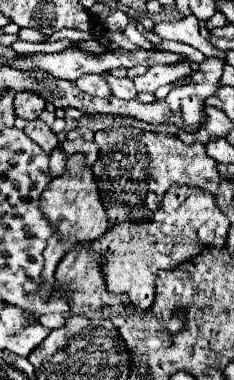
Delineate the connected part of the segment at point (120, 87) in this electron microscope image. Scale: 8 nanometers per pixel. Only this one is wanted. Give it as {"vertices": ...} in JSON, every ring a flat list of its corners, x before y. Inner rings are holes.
{"vertices":[[108,72,103,73,102,76,105,80,108,80,114,96,124,98,124,100,132,100,132,98,138,96,138,90,134,88,134,82,132,82,130,78,114,78,114,76,110,76]]}

